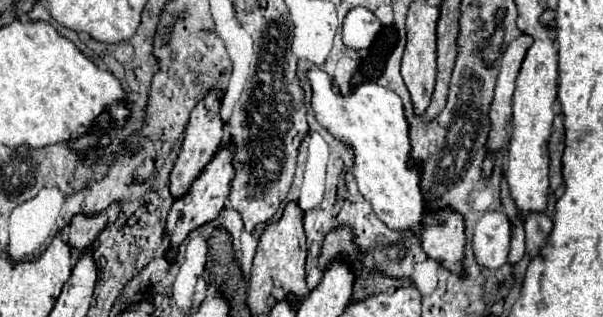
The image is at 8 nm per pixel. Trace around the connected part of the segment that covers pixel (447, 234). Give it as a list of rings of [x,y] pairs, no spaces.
[[[317,67],[309,69],[307,77],[313,89],[313,115],[337,141],[353,151],[353,177],[359,193],[369,201],[375,215],[389,229],[413,229],[419,233],[429,259],[459,269],[465,247],[463,217],[455,217],[455,213],[429,213],[423,205],[423,195],[419,193],[419,165],[409,167],[409,129],[399,95],[377,83],[361,83],[353,87],[349,95],[335,93],[331,77]]]

